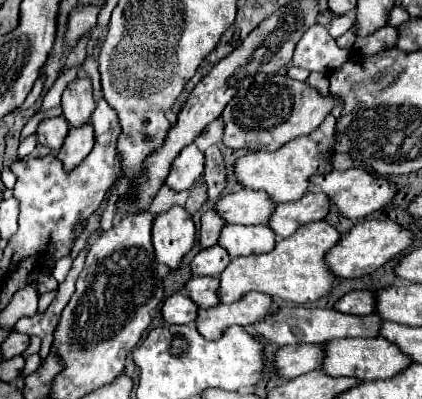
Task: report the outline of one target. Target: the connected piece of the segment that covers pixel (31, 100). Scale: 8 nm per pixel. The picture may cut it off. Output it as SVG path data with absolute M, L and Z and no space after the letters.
M41 76L41 78L33 84L33 90L29 92L29 96L25 98L25 102L23 102L23 106L21 106L21 108L31 108L31 106L37 102L37 98L39 98L39 96L41 96L41 92L43 92L43 80L45 80L45 78Z

